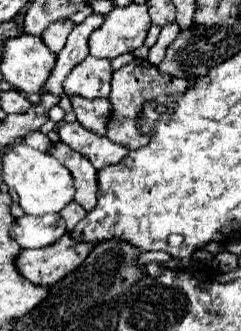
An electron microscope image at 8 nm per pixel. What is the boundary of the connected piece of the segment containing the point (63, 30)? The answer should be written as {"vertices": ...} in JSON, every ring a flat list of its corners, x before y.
{"vertices":[[55,21,41,33,41,39,53,53,59,53,73,27,75,27,75,23,71,23,71,21]]}

